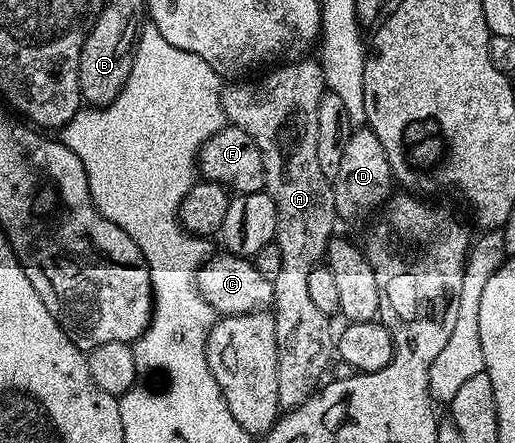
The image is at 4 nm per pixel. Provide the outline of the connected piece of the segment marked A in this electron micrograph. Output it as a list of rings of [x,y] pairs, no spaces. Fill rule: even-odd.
[[[290,61],[282,64],[287,66],[264,75],[259,82],[238,80],[227,85],[230,87],[222,90],[220,107],[226,113],[229,125],[240,127],[256,140],[256,148],[260,148],[264,160],[264,190],[276,204],[276,241],[284,265],[273,282],[272,313],[278,349],[278,405],[282,408],[299,406],[312,397],[327,377],[330,361],[336,358],[336,334],[330,331],[331,315],[320,312],[308,296],[308,276],[312,276],[312,268],[325,259],[326,247],[336,234],[334,187],[331,179],[320,172],[320,160],[316,160],[316,115],[328,84],[324,80],[321,61]]]

